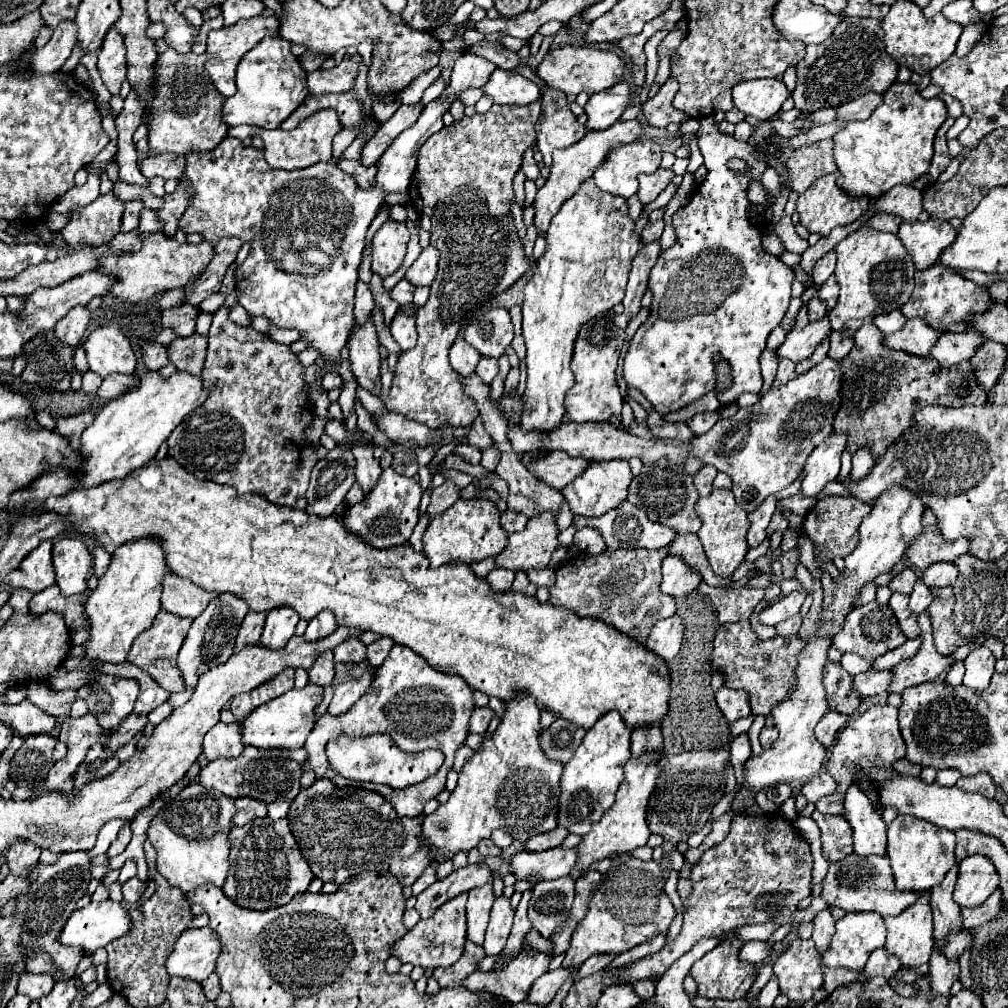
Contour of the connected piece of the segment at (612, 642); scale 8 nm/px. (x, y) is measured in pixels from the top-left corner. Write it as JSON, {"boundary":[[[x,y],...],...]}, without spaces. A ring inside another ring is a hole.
{"boundary":[[[165,457],[161,461],[153,459],[153,463],[145,465],[145,475],[141,471],[133,471],[133,475],[129,475],[123,481],[109,481],[109,483],[101,483],[97,487],[89,487],[89,489],[73,489],[61,497],[49,497],[43,505],[39,503],[27,503],[23,507],[25,515],[33,515],[33,513],[57,513],[63,515],[67,521],[67,531],[71,533],[81,533],[81,535],[89,535],[93,539],[97,539],[111,555],[113,551],[129,541],[135,539],[145,539],[145,537],[157,537],[161,541],[161,547],[165,551],[165,563],[169,567],[171,573],[179,575],[179,577],[187,577],[191,579],[195,585],[199,585],[205,591],[217,591],[217,593],[233,593],[241,599],[247,601],[247,605],[251,607],[251,611],[271,611],[275,607],[293,607],[301,619],[311,621],[317,613],[321,613],[323,609],[329,609],[335,615],[337,625],[345,625],[345,627],[355,627],[359,631],[371,631],[377,633],[379,637],[391,637],[395,643],[405,645],[409,649],[413,649],[417,655],[421,655],[423,659],[427,659],[427,663],[443,673],[453,673],[459,675],[467,681],[467,685],[475,691],[481,691],[489,697],[497,697],[501,701],[509,701],[519,693],[531,693],[535,697],[535,703],[541,711],[551,711],[561,719],[567,719],[571,723],[575,723],[577,727],[583,729],[591,729],[593,723],[605,715],[611,709],[617,709],[625,721],[625,725],[629,729],[635,727],[645,727],[645,725],[653,725],[655,721],[661,721],[667,713],[667,701],[669,701],[669,669],[663,663],[663,659],[657,659],[655,653],[651,653],[649,649],[645,649],[641,643],[637,643],[635,639],[629,639],[627,635],[619,633],[617,629],[613,629],[611,625],[591,619],[591,617],[577,617],[573,611],[569,611],[567,607],[553,607],[551,603],[539,603],[537,597],[529,597],[529,595],[521,595],[515,591],[507,591],[507,593],[495,593],[487,579],[481,579],[477,575],[473,575],[471,567],[467,563],[447,563],[441,565],[437,569],[429,567],[429,561],[423,553],[413,551],[413,547],[399,545],[399,547],[389,547],[389,549],[375,549],[373,545],[367,545],[359,535],[351,533],[341,517],[329,515],[329,517],[317,517],[317,515],[309,515],[301,509],[293,509],[293,507],[279,507],[269,503],[263,495],[257,493],[245,493],[245,495],[237,495],[237,491],[229,485],[217,485],[213,481],[199,481],[193,473],[187,473],[173,457]]]}

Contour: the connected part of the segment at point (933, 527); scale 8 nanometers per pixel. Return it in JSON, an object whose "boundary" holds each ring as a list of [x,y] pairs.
{"boundary":[[[925,509],[923,531],[917,535],[917,539],[913,539],[913,543],[909,543],[905,555],[913,567],[923,571],[937,561],[955,561],[957,557],[967,553],[967,549],[969,549],[967,539],[959,539],[955,543],[945,541],[937,529],[935,513],[931,509]]]}

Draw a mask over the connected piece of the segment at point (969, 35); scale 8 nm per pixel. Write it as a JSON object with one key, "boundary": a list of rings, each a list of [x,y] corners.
{"boundary":[[[983,21],[979,23],[971,23],[971,25],[965,25],[963,27],[963,33],[961,33],[961,39],[957,43],[957,55],[967,55],[967,51],[973,47],[973,43],[981,37],[981,33],[985,31],[985,25]]]}

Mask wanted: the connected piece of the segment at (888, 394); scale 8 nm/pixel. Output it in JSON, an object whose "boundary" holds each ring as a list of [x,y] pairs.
{"boundary":[[[865,323],[855,335],[855,347],[841,361],[843,363],[843,385],[841,385],[841,409],[835,415],[835,433],[845,433],[847,449],[855,453],[859,447],[869,445],[875,459],[879,459],[885,449],[911,427],[913,413],[925,405],[943,407],[963,407],[963,405],[983,405],[987,401],[987,391],[977,383],[973,367],[969,361],[941,367],[933,359],[923,359],[909,355],[905,351],[887,349],[881,341],[881,331],[873,323]]]}

